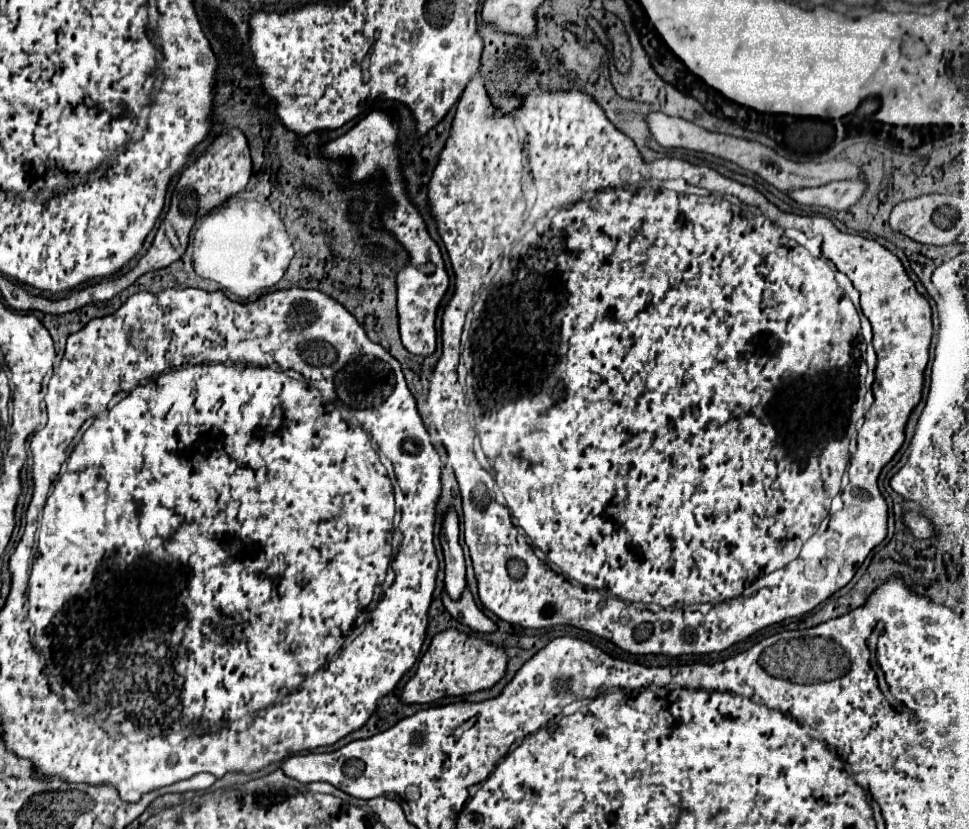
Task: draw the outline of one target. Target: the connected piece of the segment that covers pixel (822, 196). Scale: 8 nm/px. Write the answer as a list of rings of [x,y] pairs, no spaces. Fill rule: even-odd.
[[[840,180],[818,188],[804,188],[804,190],[788,190],[786,194],[806,206],[822,206],[828,210],[848,210],[852,204],[856,204],[862,194],[866,192],[868,184],[860,184],[858,180]]]

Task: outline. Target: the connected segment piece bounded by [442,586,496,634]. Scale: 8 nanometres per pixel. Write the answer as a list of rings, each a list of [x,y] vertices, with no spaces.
[[[466,586],[462,596],[458,600],[452,600],[446,590],[442,592],[442,604],[444,608],[450,612],[452,618],[456,618],[458,622],[466,624],[468,628],[472,628],[474,632],[482,632],[482,634],[488,634],[488,632],[494,632],[496,630],[496,624],[484,616],[484,612],[476,606],[472,594],[470,594],[470,588]]]

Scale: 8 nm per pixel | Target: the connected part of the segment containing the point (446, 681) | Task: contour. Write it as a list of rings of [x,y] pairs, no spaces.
[[[448,628],[432,636],[426,654],[420,658],[416,674],[404,684],[400,702],[404,704],[430,704],[446,696],[466,696],[472,692],[488,690],[506,674],[508,656],[502,646],[486,642],[484,638]]]

